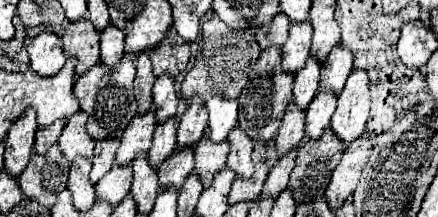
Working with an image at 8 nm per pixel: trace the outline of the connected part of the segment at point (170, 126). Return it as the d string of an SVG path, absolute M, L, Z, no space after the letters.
M168 119L166 123L158 125L154 131L152 147L148 151L148 163L152 169L158 169L162 159L168 157L176 149L176 123L174 119Z

